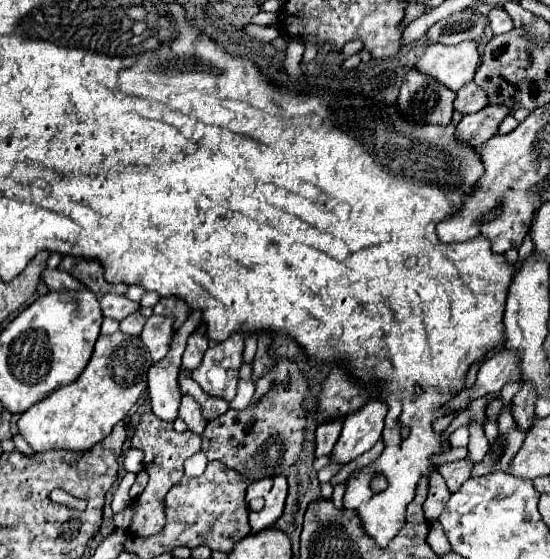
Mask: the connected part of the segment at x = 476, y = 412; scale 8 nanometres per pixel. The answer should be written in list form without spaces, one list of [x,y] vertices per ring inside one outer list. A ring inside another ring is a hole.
[[[490,393],[489,395],[473,400],[468,407],[453,419],[449,427],[442,433],[441,436],[443,439],[447,440],[452,432],[469,422],[471,419],[484,425],[486,421],[486,406],[499,395],[500,393]]]

